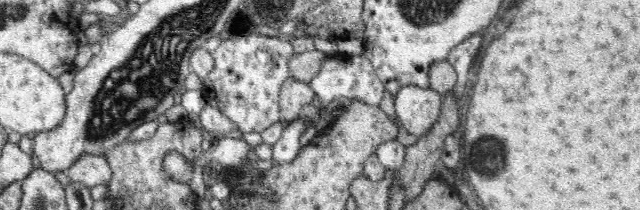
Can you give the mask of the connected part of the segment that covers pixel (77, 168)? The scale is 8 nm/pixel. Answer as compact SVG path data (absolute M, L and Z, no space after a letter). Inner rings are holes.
M84 153L72 164L69 175L71 180L90 189L97 185L108 185L111 180L111 169L107 156Z

